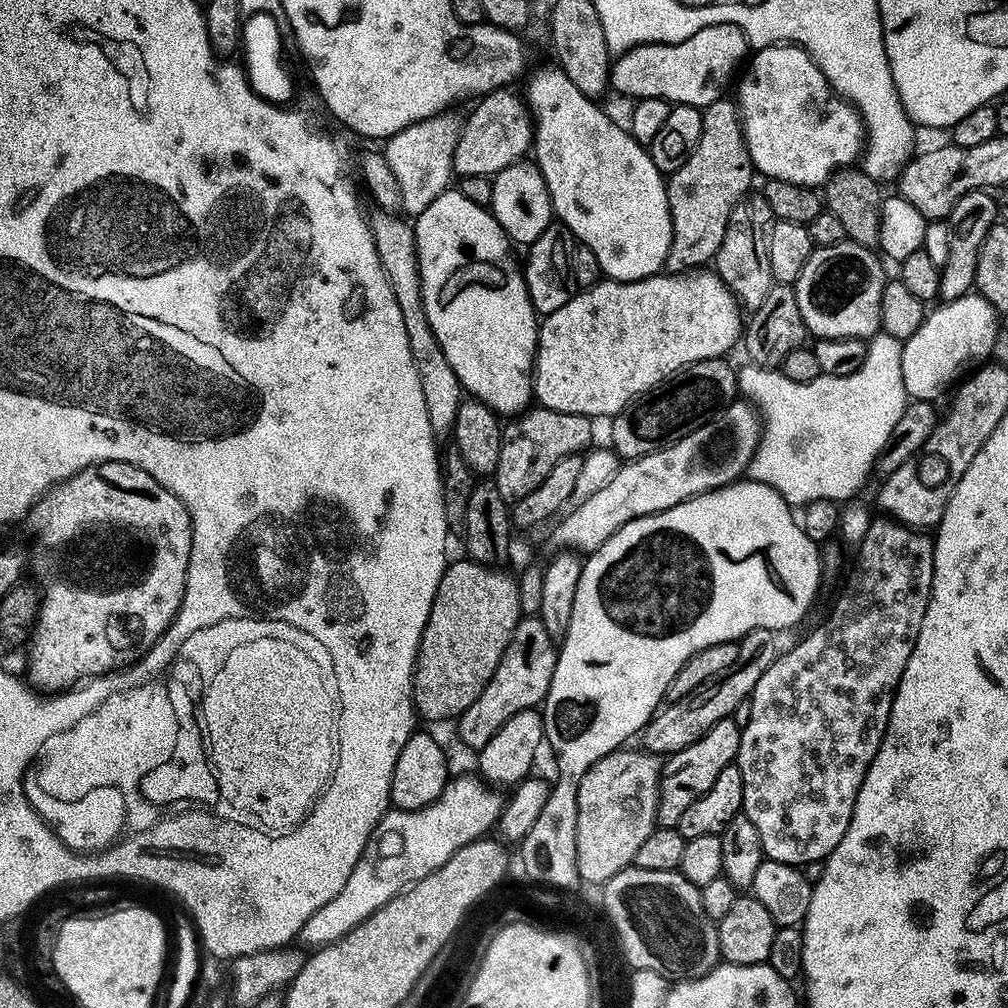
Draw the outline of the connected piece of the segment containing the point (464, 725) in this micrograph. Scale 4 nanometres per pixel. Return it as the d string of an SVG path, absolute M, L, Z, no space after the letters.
M539 615L524 616L519 620L510 638L510 646L506 646L506 654L502 654L498 670L490 682L486 682L486 690L482 690L482 694L478 694L478 698L474 698L474 702L470 702L468 709L455 721L454 727L461 742L473 750L482 749L490 738L494 738L494 734L498 734L506 718L514 718L518 710L543 705L554 678L557 655L557 641L546 634L546 626L540 621Z

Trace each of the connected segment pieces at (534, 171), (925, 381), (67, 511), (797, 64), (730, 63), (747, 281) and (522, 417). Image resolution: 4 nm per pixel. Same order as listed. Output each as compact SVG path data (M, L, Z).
M525 158L506 166L491 177L491 181L491 214L513 245L530 246L547 228L553 227L554 213L546 178L542 178L542 170L531 159Z
M969 294L949 300L925 315L922 326L914 330L908 340L903 341L902 378L904 391L913 401L927 400L936 402L944 392L944 387L961 375L960 371L971 360L983 361L992 352L996 344L998 317L992 304L985 296Z
M107 460L101 464L91 464L89 468L83 468L81 472L75 472L70 478L66 478L61 484L49 488L27 512L27 520L29 530L36 535L36 564L40 567L38 584L42 589L40 610L30 629L30 639L26 644L29 676L27 679L31 687L44 694L59 694L89 678L126 668L130 664L135 664L141 656L145 656L160 641L162 634L166 634L182 606L192 549L192 519L188 516L183 502L174 494L170 494L170 490L162 487L153 476L146 474L146 470L134 464Z
M785 42L761 48L755 55L747 61L748 69L740 80L740 89L734 93L740 110L740 129L744 131L753 169L768 180L819 189L827 184L833 172L855 165L861 159L866 144L864 121L849 101L833 92L832 83L814 63L811 54L798 44Z
M716 23L676 44L640 44L614 61L609 83L631 98L662 97L671 104L692 105L703 110L720 100L738 64L745 61L750 45L734 23Z
M745 194L734 206L730 214L730 222L726 226L725 237L722 238L722 246L716 251L714 257L716 275L722 278L725 286L748 310L755 310L758 306L762 306L762 298L770 294L774 283L768 249L768 229L772 227L774 217L763 194L752 195Z
M539 406L529 407L519 413L518 418L505 423L494 473L494 483L502 498L509 502L526 498L526 494L530 494L530 490L534 490L534 486L538 486L538 482L542 482L542 478L562 462L562 458L583 453L593 443L592 424L587 416L562 414Z

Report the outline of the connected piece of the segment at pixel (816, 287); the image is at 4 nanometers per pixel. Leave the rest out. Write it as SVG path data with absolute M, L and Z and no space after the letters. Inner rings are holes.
M842 239L834 245L813 247L806 266L802 266L802 274L798 274L795 282L798 310L802 310L804 325L813 337L822 340L862 340L877 335L880 327L880 307L882 306L882 290L886 283L884 268L880 265L881 257L873 249L864 248L853 240Z

